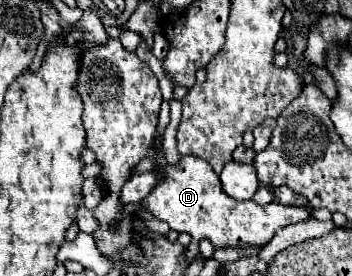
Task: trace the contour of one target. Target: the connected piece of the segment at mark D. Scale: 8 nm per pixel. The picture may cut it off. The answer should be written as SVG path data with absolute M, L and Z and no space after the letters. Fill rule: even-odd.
M158 132L154 136L154 144L158 146L150 150L150 156L158 162L156 170L158 184L142 200L142 208L154 214L158 220L168 222L172 230L192 234L192 242L186 251L188 258L192 259L199 254L199 242L202 238L208 238L214 244L214 248L246 246L246 244L264 246L270 242L270 238L278 228L312 218L310 206L284 206L280 202L270 202L266 206L260 206L252 200L236 202L234 198L226 196L226 192L220 188L220 180L206 160L190 154L190 156L180 156L178 164L168 164Z

